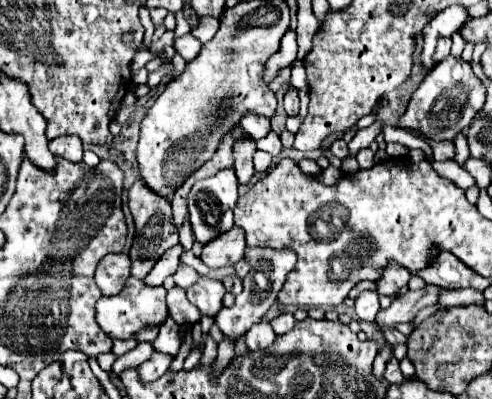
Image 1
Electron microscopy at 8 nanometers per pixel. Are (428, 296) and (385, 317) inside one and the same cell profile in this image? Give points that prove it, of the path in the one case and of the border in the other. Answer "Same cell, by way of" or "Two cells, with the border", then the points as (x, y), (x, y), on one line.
Same cell, by way of (420, 303)

